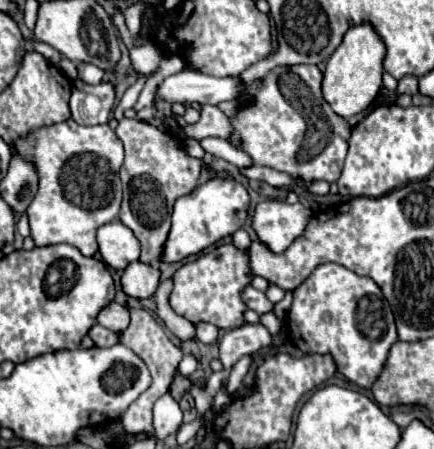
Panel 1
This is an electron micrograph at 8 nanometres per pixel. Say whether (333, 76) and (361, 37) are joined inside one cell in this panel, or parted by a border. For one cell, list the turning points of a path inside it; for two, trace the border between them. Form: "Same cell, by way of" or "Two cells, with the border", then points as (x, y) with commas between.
Same cell, by way of (339, 67)

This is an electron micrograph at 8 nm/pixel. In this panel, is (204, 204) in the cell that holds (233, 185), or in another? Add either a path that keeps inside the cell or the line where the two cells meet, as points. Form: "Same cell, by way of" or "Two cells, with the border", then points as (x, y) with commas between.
Same cell, by way of (217, 194)

